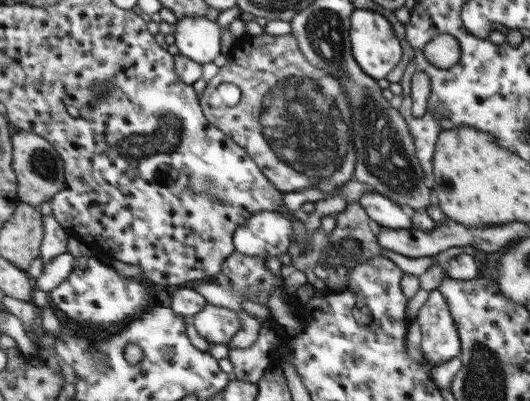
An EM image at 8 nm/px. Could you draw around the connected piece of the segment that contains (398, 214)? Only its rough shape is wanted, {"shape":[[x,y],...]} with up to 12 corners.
{"shape":[[384,194],[359,200],[371,223],[389,229],[413,228],[411,214]]}

